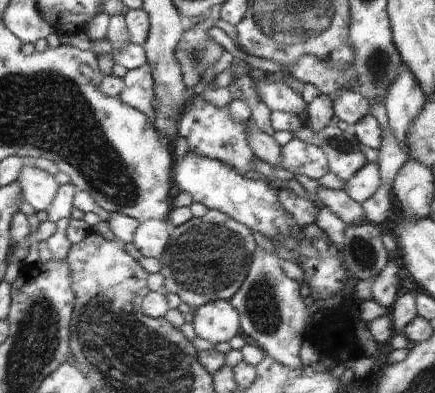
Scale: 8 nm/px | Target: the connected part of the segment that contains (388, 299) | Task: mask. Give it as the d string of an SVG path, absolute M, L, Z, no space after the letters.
M390 259L371 284L372 299L383 308L389 309L397 300L397 292L401 284L399 278L401 265L401 262Z

